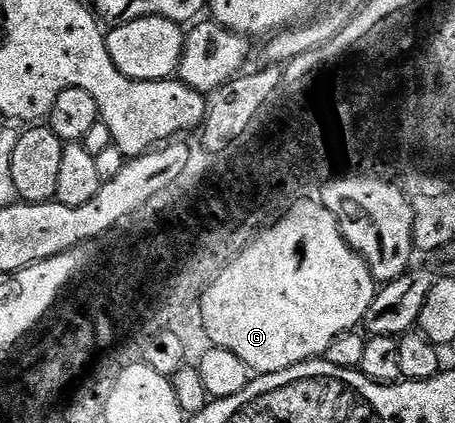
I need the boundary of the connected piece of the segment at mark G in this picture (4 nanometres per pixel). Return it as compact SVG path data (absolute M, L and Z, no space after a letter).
M315 199L297 202L275 226L270 226L233 259L201 299L204 329L212 346L233 351L256 374L285 371L290 365L322 358L337 335L364 324L377 292L369 267L347 246L337 219Z

